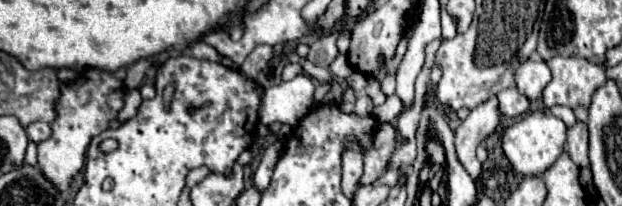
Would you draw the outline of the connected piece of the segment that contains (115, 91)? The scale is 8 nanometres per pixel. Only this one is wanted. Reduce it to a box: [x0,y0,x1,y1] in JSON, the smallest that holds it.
[38,68,124,190]

